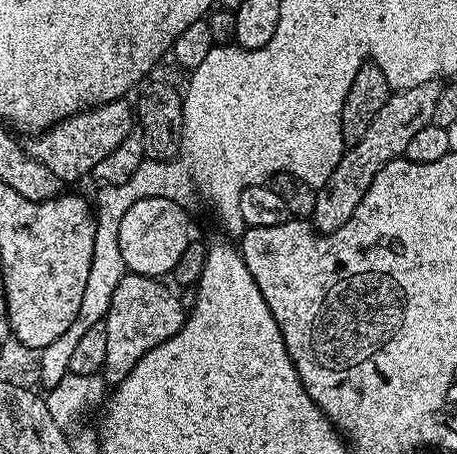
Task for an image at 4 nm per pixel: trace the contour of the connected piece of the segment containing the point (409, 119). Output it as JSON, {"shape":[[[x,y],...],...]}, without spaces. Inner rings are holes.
{"shape":[[[432,81],[414,88],[399,89],[389,95],[382,109],[375,112],[362,138],[345,149],[333,174],[317,189],[311,219],[318,232],[333,232],[350,220],[382,166],[401,157],[410,144],[410,138],[432,122],[441,89],[437,81]]]}

